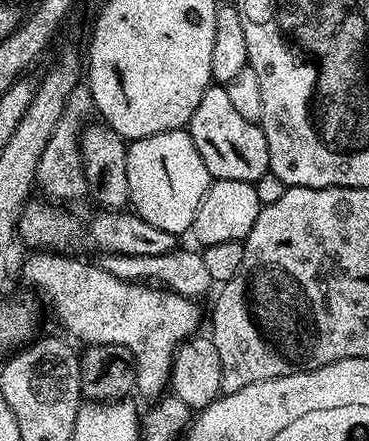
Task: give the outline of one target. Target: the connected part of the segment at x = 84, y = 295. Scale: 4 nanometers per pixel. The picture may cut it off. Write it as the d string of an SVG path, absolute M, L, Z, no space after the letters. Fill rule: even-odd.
M33 250L28 254L30 256L21 268L22 278L45 295L50 310L57 315L58 322L74 336L72 339L82 340L82 345L85 346L123 346L133 356L133 365L137 368L136 391L141 391L148 398L160 397L169 388L169 375L177 348L198 331L197 323L201 320L201 312L197 309L196 299L181 296L178 292L170 292L160 286L150 286L145 282L121 280L115 274L103 270L100 263L88 264L85 260L76 260L57 250Z

